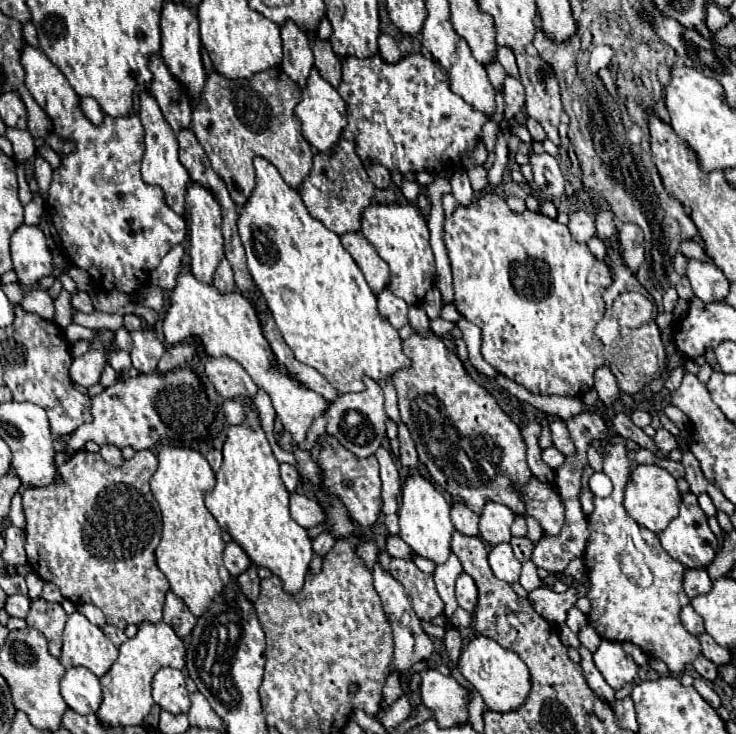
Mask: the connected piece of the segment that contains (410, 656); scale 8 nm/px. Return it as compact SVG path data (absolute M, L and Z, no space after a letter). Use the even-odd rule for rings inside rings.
M379 562L373 566L373 578L375 578L373 586L375 586L375 590L377 590L377 594L379 594L381 602L383 602L383 610L385 610L385 614L387 614L387 620L389 620L391 628L393 628L395 660L393 660L391 670L403 672L403 678L405 678L407 672L409 672L409 668L411 668L415 662L425 660L425 658L429 658L429 656L433 654L433 642L431 642L431 638L423 632L421 622L419 622L419 618L415 616L415 612L413 612L413 608L411 608L411 600L409 600L405 588L403 588L403 584L397 582L389 572L385 572Z

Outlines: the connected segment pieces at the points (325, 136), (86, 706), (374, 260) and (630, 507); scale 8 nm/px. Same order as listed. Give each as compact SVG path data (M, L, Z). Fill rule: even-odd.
M315 66L311 68L307 84L301 88L301 102L295 106L295 116L301 122L305 140L317 152L331 152L331 148L335 148L337 140L341 138L343 124L347 124L347 106L343 104L343 98L327 80L321 78L321 74Z
M83 666L69 668L61 680L61 696L77 714L97 712L101 704L99 678Z
M349 232L341 236L345 250L353 256L357 266L361 268L369 288L379 294L389 284L389 266L377 254L377 250L369 244L369 240L361 232Z
M637 466L625 486L625 510L643 528L659 534L665 526L679 514L681 494L677 490L677 480L659 466Z

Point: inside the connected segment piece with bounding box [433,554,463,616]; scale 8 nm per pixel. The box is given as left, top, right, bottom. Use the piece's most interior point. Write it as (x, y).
(445, 574)

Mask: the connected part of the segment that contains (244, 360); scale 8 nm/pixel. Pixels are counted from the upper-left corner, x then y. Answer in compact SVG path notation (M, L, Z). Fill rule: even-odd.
M181 272L177 276L175 288L169 300L171 304L163 320L165 340L169 344L179 344L195 336L201 340L209 356L231 356L233 360L237 360L253 378L253 382L271 396L273 408L281 418L283 428L293 434L293 444L303 442L313 418L317 418L321 412L327 410L327 400L317 392L301 386L297 380L293 380L285 368L273 366L273 360L271 360L273 352L269 348L269 342L263 336L259 318L251 302L239 292L221 294L213 284L199 282L191 272Z

